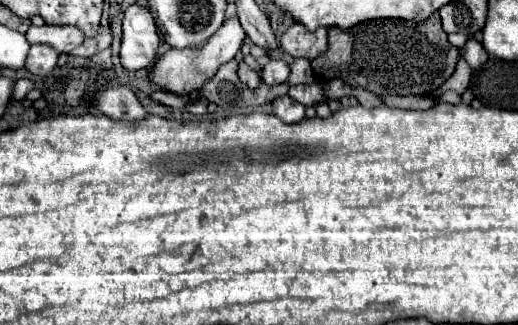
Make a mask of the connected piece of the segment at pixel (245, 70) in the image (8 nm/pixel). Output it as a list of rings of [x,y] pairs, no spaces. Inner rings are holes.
[[[245,62],[239,64],[239,78],[241,78],[241,82],[247,84],[249,88],[257,88],[257,86],[261,84],[259,74],[257,74],[253,68],[249,68]]]

